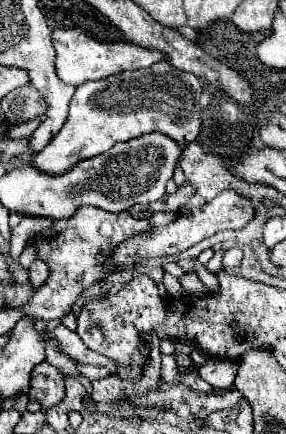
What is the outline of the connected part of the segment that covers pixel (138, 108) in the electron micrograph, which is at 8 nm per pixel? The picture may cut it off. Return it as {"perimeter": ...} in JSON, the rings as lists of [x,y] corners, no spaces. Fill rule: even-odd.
{"perimeter":[[[167,61],[83,83],[71,99],[69,117],[63,129],[33,157],[33,163],[49,175],[61,175],[75,163],[109,151],[119,141],[129,141],[153,131],[165,133],[181,143],[181,147],[187,147],[201,131],[201,93],[202,82],[198,77],[179,73],[179,69],[171,67]]]}

